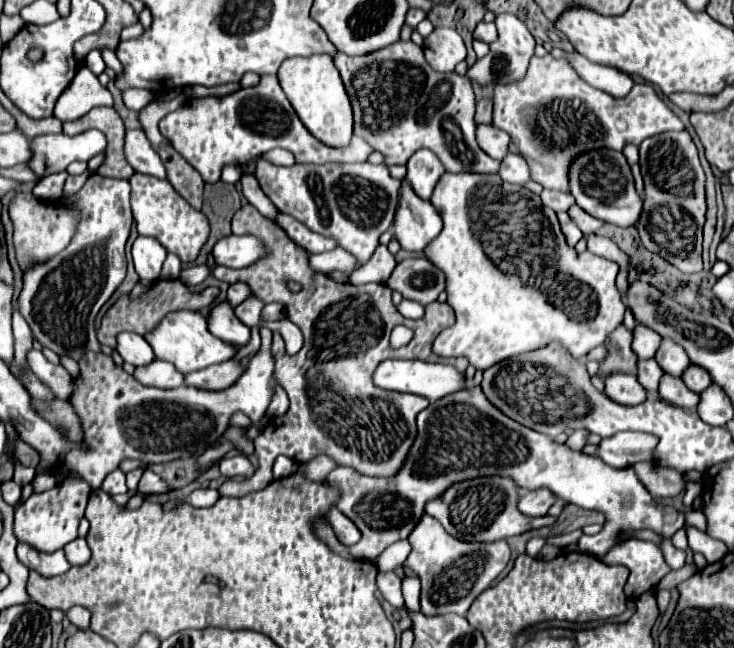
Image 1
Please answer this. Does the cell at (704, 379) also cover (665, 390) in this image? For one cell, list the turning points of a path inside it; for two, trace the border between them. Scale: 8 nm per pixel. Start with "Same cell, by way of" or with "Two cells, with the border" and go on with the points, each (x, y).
Two cells, with the border (681, 376), (682, 381), (686, 384), (686, 387), (694, 391), (694, 393), (699, 394)

